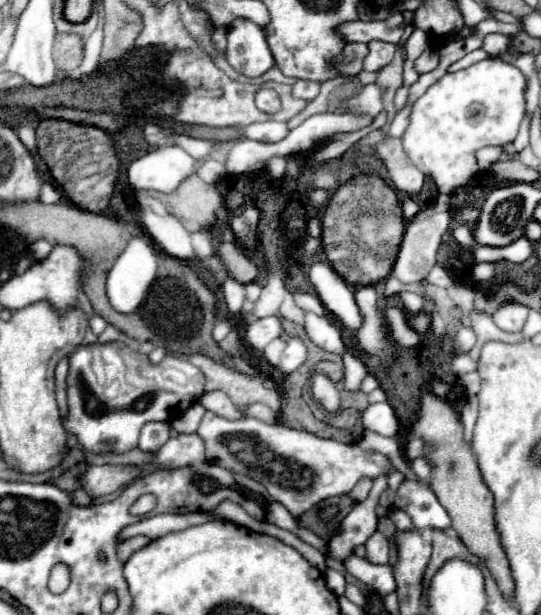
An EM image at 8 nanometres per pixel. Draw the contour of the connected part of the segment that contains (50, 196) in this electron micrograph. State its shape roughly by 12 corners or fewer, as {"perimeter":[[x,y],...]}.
{"perimeter":[[49,183],[41,189],[43,203],[61,203],[63,195]]}

